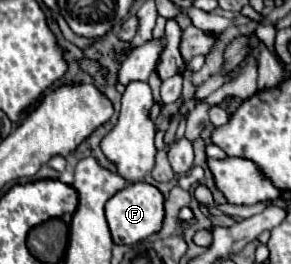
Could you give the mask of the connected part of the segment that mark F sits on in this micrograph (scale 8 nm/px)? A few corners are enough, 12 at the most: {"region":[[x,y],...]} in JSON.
{"region":[[127,183],[105,205],[115,245],[133,245],[163,223],[163,195]]}

